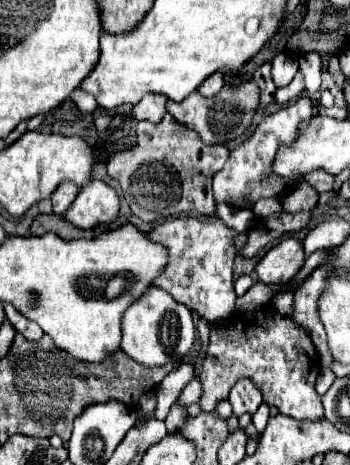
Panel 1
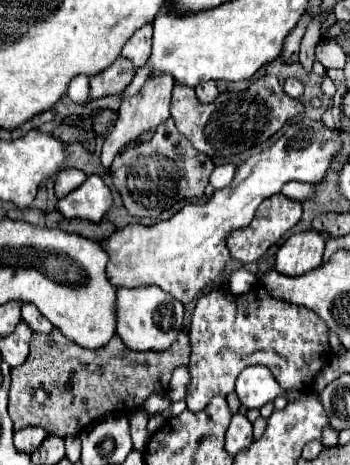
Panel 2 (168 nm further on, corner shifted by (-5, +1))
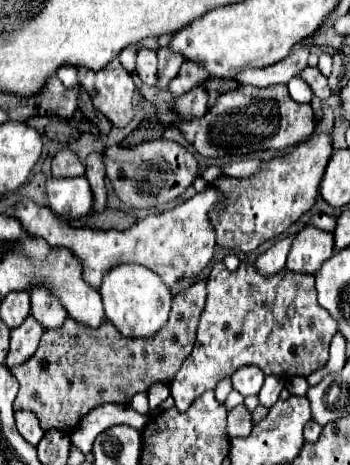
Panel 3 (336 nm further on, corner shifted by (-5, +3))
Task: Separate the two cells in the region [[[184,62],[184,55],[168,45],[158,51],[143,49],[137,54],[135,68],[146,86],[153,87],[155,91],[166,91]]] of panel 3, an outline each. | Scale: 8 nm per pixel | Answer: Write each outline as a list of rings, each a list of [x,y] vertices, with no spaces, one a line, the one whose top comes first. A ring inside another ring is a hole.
[[[169,45],[158,49],[158,82],[154,88],[155,91],[166,91],[170,81],[176,77],[184,62],[184,55],[181,55],[181,52],[175,52],[175,49],[170,49]]]
[[[143,49],[137,54],[136,63],[135,68],[141,81],[146,86],[155,88],[158,82],[157,51]]]

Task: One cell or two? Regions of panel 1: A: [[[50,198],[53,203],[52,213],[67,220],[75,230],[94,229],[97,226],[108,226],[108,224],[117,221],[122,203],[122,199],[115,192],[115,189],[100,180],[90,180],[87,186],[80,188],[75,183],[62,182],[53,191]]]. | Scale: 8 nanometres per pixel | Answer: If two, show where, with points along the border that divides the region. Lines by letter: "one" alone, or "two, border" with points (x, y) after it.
A: two, border (80, 188), (64, 212), (64, 217)

